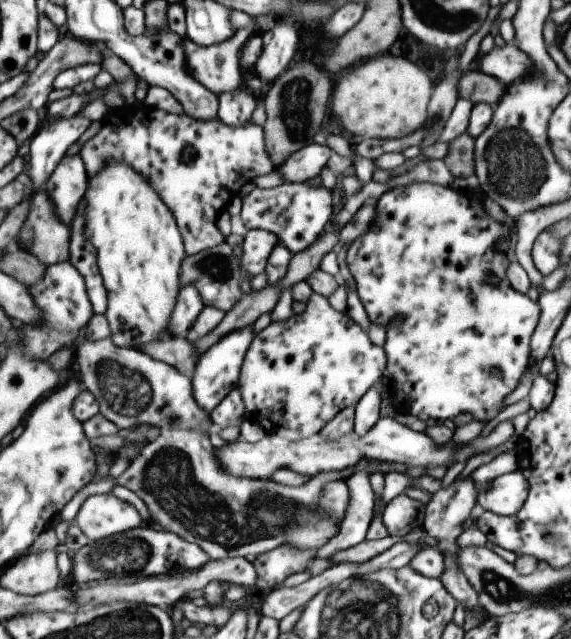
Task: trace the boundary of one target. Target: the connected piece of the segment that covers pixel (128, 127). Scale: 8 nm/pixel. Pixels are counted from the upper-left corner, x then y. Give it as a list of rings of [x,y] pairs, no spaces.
[[[125,104],[115,110],[110,109],[102,117],[101,123],[100,132],[87,140],[79,152],[85,160],[89,178],[97,177],[107,165],[115,163],[132,165],[153,184],[171,208],[185,237],[185,249],[188,255],[195,255],[222,244],[226,237],[216,226],[220,212],[224,212],[224,208],[228,208],[232,200],[242,194],[242,186],[246,182],[252,182],[255,176],[270,174],[276,168],[266,150],[265,129],[253,123],[246,127],[232,128],[219,118],[199,121],[186,113],[171,114],[145,104]]]

